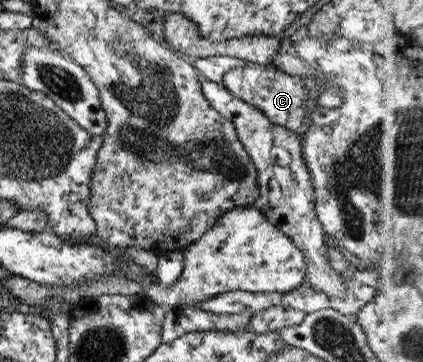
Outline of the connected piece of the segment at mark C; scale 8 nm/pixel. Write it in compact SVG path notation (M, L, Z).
M247 64L245 67L231 68L226 71L219 83L233 97L252 105L275 125L295 130L305 119L305 103L307 103L307 89L305 82L299 76L287 74L279 69L264 70L264 67L255 64Z

